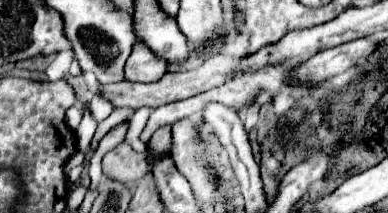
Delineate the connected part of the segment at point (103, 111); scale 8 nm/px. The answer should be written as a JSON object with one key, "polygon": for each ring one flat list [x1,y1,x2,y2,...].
{"polygon":[[96,94,96,96,90,100,90,114,92,114,92,118,94,118,96,122,102,122,104,118,108,118,110,112,112,112,112,104,110,104,106,98,102,98,102,96]]}

